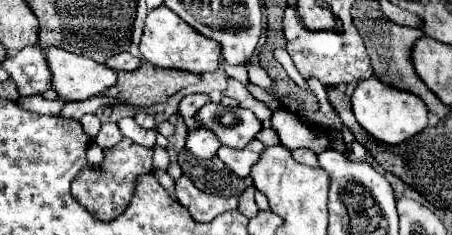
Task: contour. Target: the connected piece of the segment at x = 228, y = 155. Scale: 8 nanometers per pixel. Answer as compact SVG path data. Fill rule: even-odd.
M251 140L245 148L241 148L241 150L235 150L235 148L229 148L229 146L221 146L219 150L217 150L217 156L219 156L219 160L227 166L227 168L231 168L237 176L241 176L241 178L245 178L245 176L249 176L249 172L251 172L251 166L255 164L255 160L259 158L259 152L263 150L263 144L259 142L259 140Z

